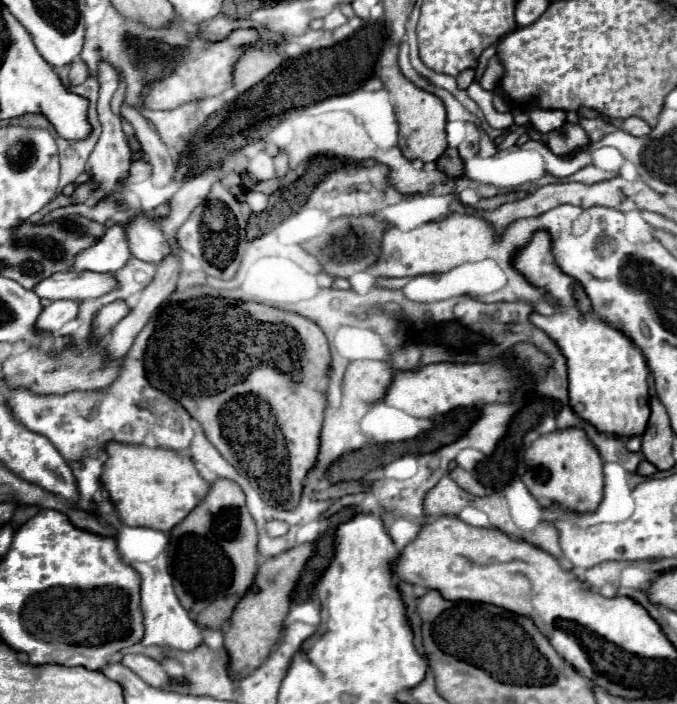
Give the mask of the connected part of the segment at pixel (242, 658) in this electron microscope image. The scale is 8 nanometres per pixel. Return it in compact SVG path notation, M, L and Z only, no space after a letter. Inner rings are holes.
M307 542L307 544L295 546L291 550L285 550L283 554L269 558L267 562L263 562L259 566L255 584L235 606L229 628L225 632L225 646L231 656L231 676L235 680L239 680L239 678L251 674L255 668L259 668L267 660L273 646L277 644L277 638L283 632L283 620L287 618L289 608L291 608L291 594L293 594L295 586L299 584L301 574L307 566L307 560L315 554L315 550L317 550L317 544Z

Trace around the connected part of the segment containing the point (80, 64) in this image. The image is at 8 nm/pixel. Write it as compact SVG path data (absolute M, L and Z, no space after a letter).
M77 60L71 64L71 72L69 72L69 82L71 86L77 86L81 82L85 82L89 78L89 68L83 60Z

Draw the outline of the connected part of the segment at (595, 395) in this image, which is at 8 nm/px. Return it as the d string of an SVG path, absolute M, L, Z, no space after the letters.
M537 232L529 246L523 248L513 262L531 284L545 288L555 300L553 316L541 316L533 312L531 322L545 330L559 344L567 358L569 402L573 412L595 426L597 432L615 434L619 438L641 436L651 412L647 384L649 370L641 352L629 346L627 336L593 316L583 288L555 266L547 232Z

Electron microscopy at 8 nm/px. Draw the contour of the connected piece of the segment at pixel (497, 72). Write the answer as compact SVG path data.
M491 58L491 60L489 60L489 66L487 66L487 70L485 70L485 74L483 74L481 82L479 82L481 88L485 88L485 90L495 90L501 74L503 74L503 68L501 68L499 60L497 60L497 58Z

